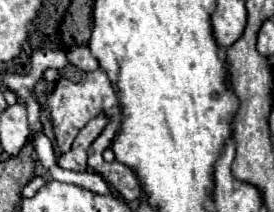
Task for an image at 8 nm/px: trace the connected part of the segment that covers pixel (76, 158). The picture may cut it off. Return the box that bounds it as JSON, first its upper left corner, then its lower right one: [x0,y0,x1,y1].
[58,148,88,172]

